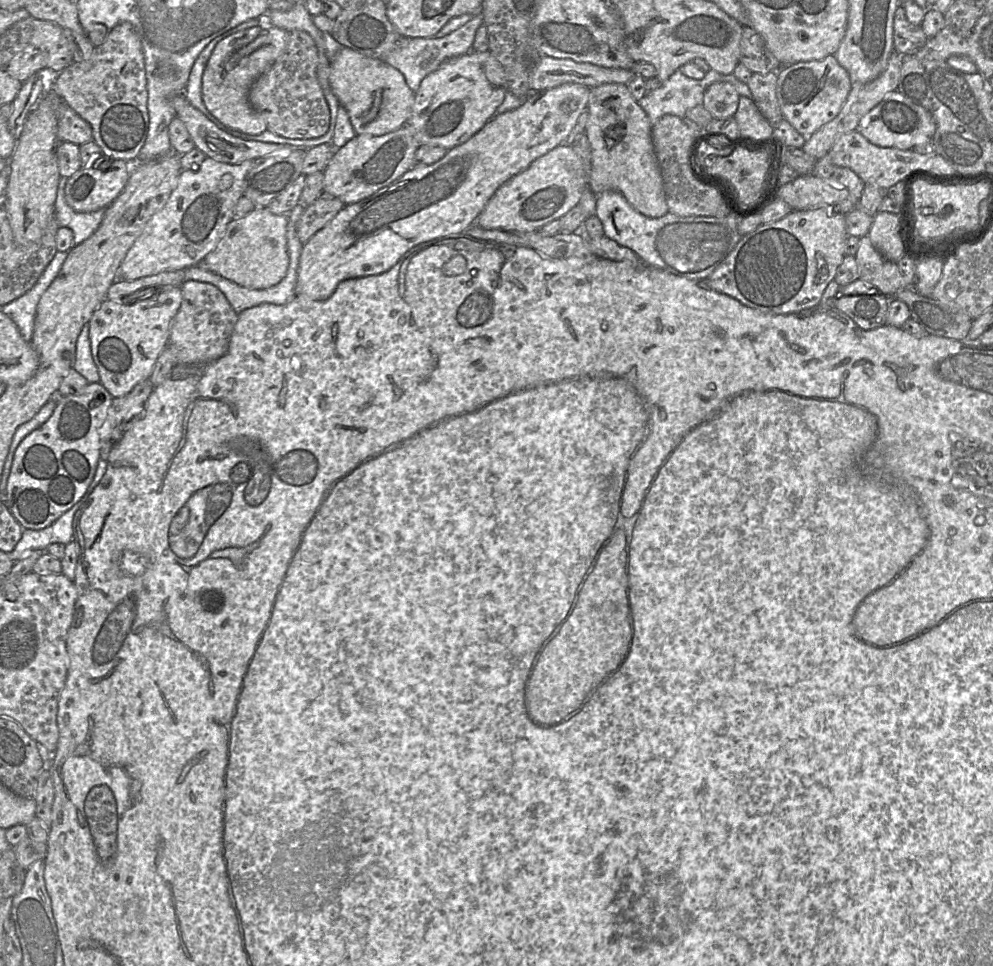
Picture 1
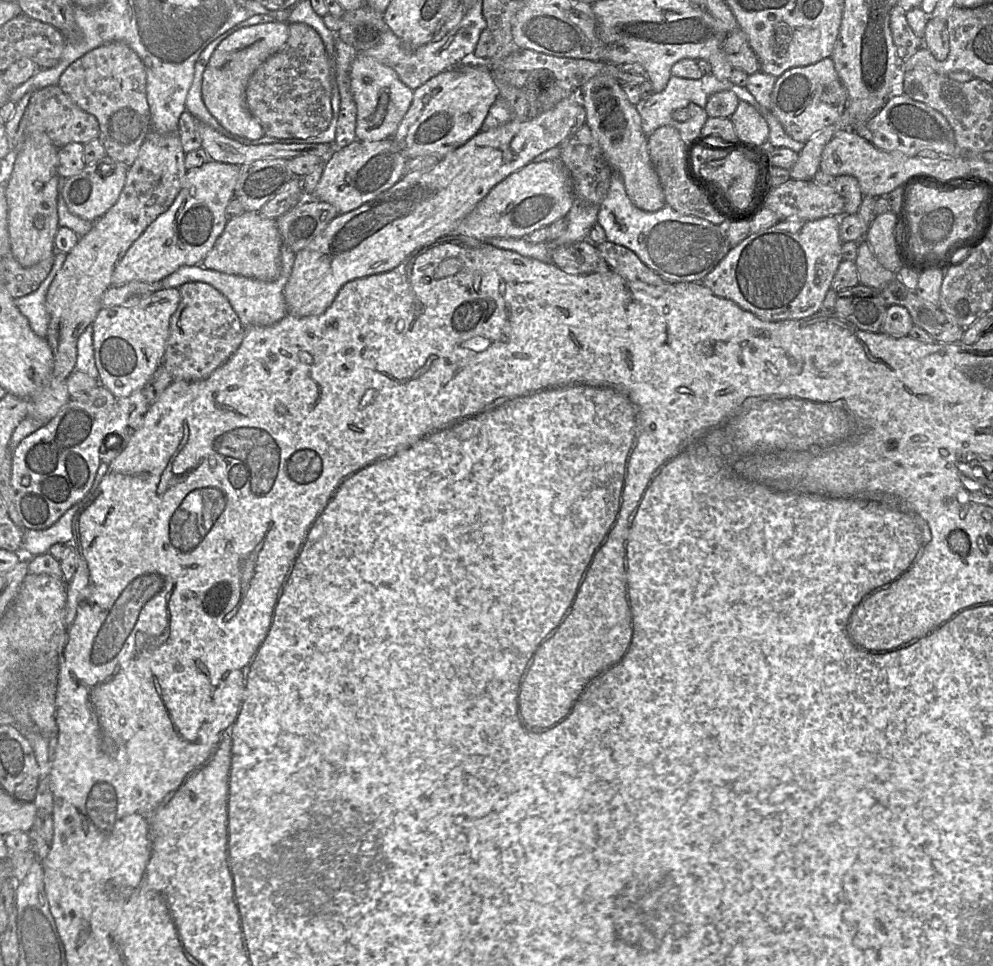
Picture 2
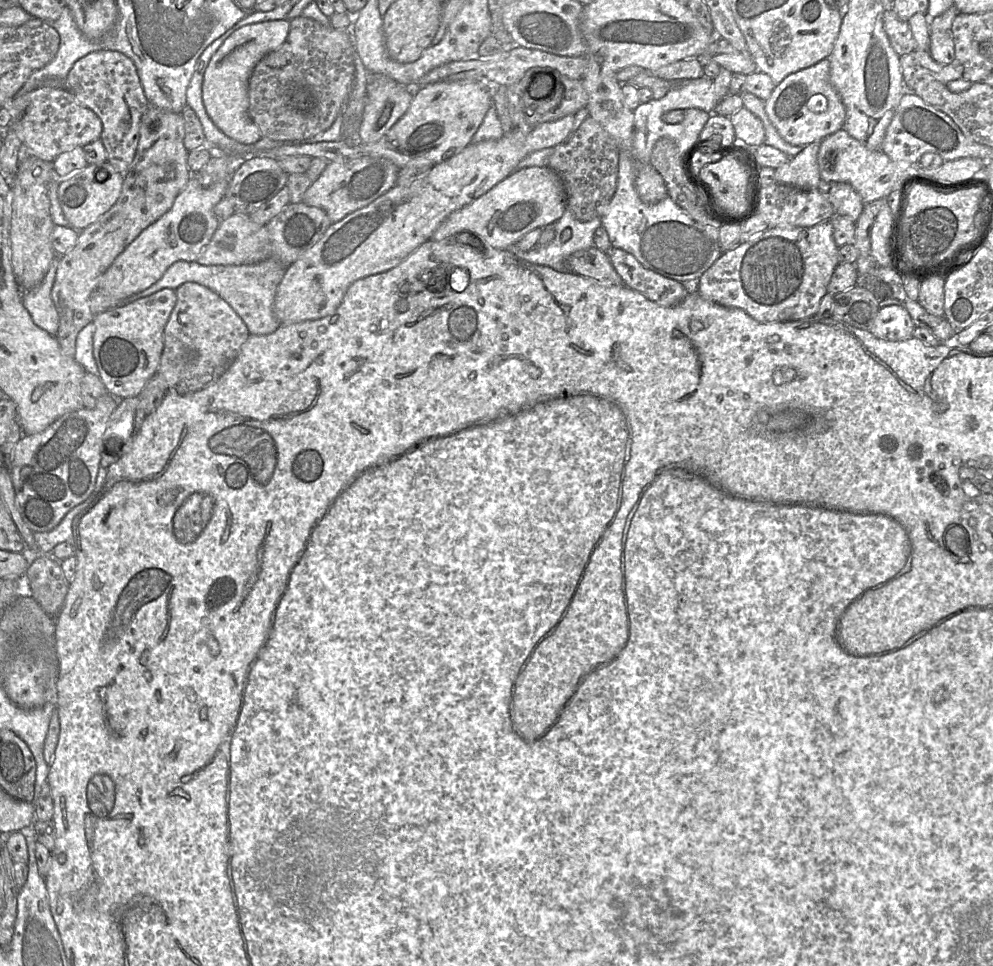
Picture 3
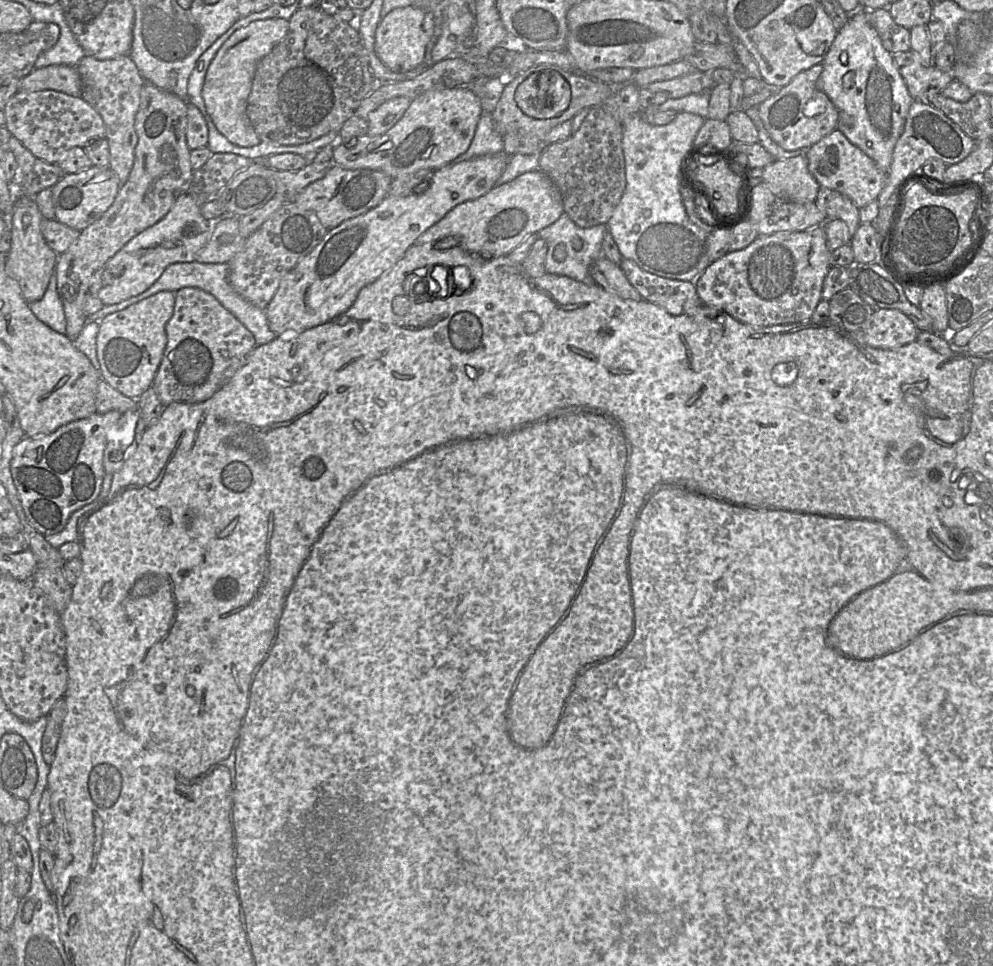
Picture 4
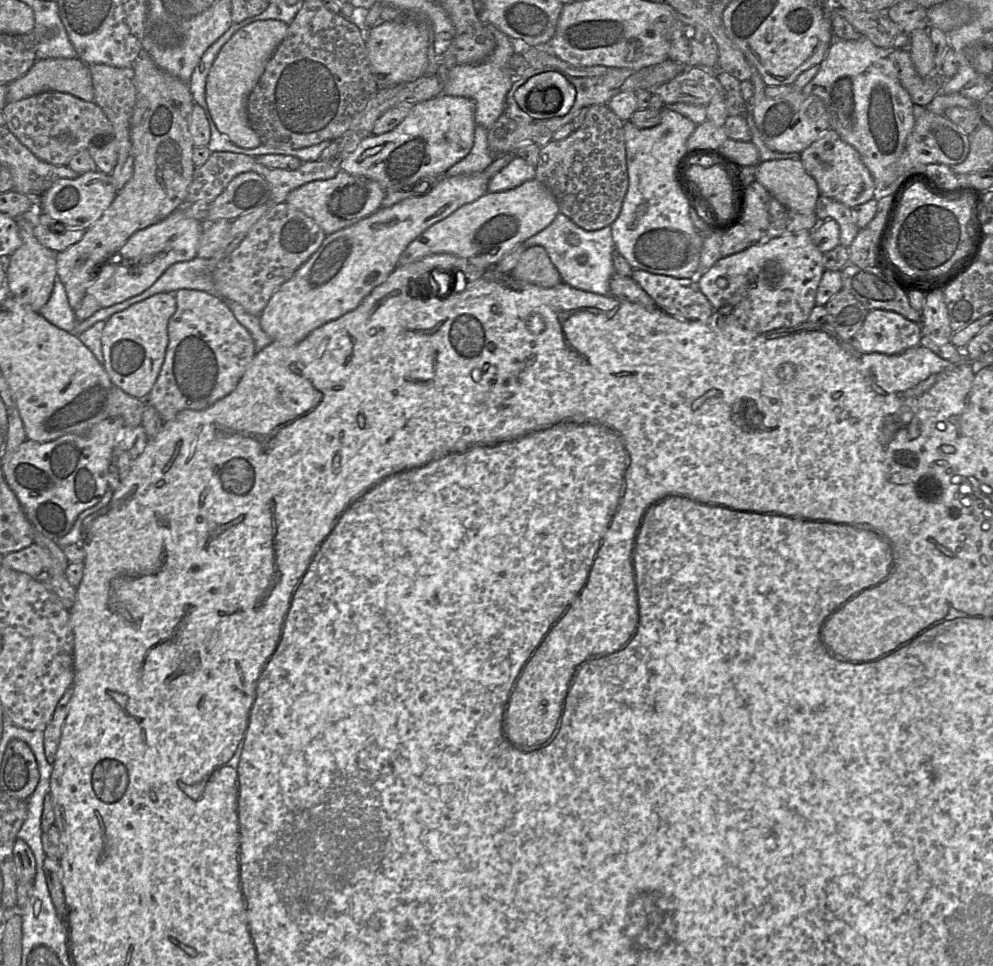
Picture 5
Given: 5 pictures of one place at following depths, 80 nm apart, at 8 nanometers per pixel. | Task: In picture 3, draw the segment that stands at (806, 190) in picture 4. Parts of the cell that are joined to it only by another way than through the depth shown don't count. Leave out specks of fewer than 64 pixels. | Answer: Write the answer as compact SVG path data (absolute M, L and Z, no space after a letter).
M813 142L787 163L775 169L775 181L803 190L817 189L821 177L817 155L821 142Z

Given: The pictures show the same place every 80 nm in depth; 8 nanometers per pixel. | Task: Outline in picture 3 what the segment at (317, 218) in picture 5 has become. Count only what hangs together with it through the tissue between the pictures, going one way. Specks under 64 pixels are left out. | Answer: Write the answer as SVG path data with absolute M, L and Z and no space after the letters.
M364 156L346 163L330 161L323 173L306 190L303 202L324 210L331 222L361 209L391 189L397 181L400 168L384 158Z

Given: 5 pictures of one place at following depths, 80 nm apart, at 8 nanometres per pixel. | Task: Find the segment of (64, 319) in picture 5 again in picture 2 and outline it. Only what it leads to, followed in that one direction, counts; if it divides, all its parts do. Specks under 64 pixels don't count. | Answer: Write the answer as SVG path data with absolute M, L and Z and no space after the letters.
M55 252L52 268L39 287L27 295L15 298L17 308L28 319L34 333L43 338L46 338L49 326L49 313L46 305L47 292L66 256L67 253Z

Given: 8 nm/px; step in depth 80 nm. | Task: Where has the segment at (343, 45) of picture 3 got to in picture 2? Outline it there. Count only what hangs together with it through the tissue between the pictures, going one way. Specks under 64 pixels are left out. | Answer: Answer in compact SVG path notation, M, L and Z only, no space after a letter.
M305 23L289 24L289 37L284 46L271 55L250 77L246 89L246 106L258 120L267 136L305 139L324 132L332 119L332 84L330 60L318 32Z

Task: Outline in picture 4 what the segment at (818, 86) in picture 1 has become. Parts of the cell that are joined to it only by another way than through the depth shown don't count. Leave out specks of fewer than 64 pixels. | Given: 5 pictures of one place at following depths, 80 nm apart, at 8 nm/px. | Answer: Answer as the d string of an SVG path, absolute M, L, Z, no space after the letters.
M821 63L798 73L786 86L759 104L759 115L771 139L784 150L807 150L837 129L838 110L829 97L817 88Z

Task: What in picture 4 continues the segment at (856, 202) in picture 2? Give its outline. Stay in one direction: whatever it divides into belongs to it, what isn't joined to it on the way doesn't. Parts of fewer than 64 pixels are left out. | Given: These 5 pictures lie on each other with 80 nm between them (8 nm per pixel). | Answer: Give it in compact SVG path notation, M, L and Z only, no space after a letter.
M820 186L815 203L828 219L840 219L844 221L852 236L859 224L859 208L840 192Z

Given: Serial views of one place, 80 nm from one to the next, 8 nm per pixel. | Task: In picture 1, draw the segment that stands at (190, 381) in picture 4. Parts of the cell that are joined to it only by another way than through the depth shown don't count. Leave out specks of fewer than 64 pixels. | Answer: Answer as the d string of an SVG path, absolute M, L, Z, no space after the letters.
M189 280L180 287L182 302L171 322L167 343L176 364L204 364L219 359L228 350L237 313L224 294L211 283Z

